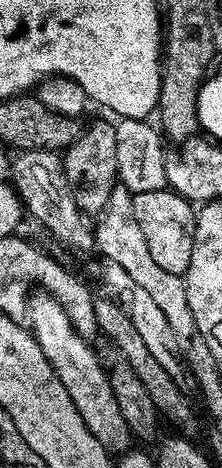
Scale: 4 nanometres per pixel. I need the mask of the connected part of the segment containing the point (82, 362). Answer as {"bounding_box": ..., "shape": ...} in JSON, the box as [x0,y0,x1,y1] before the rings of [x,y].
{"bounding_box":[28,290,130,451],"shape":[[[35,290],[28,300],[28,321],[33,337],[42,347],[43,354],[58,375],[59,381],[66,387],[66,395],[74,403],[78,415],[82,415],[82,423],[98,439],[103,449],[124,451],[130,445],[128,421],[118,409],[118,399],[114,399],[109,372],[103,367],[99,357],[82,337],[82,333],[73,327],[72,319],[58,303],[55,296],[44,290]]]}

